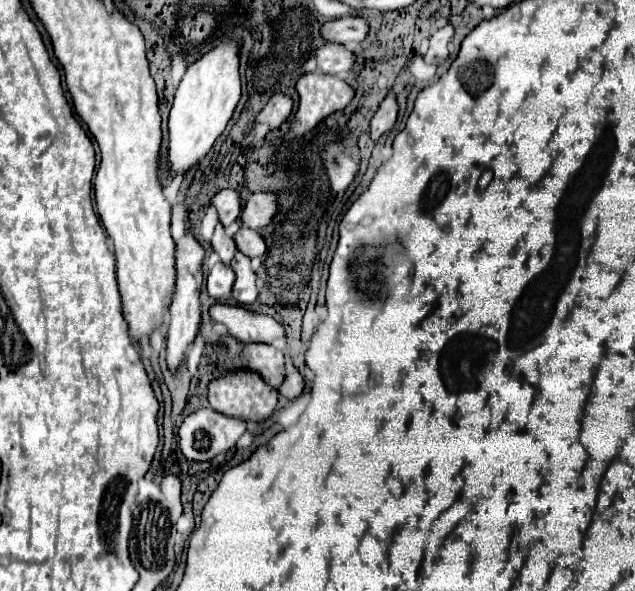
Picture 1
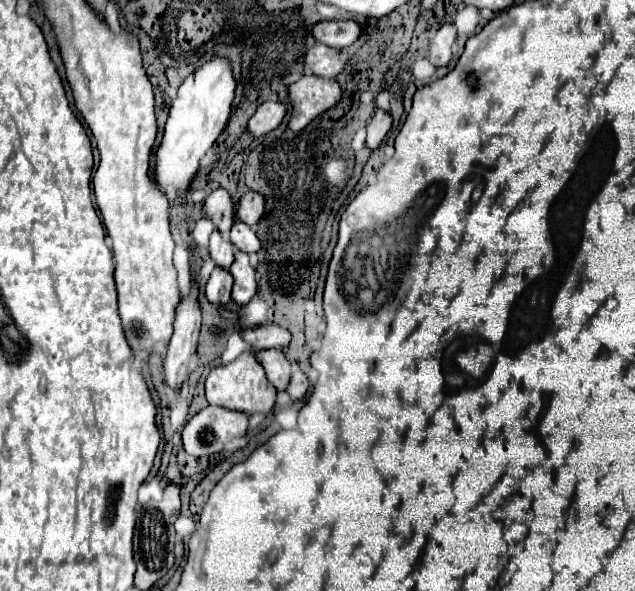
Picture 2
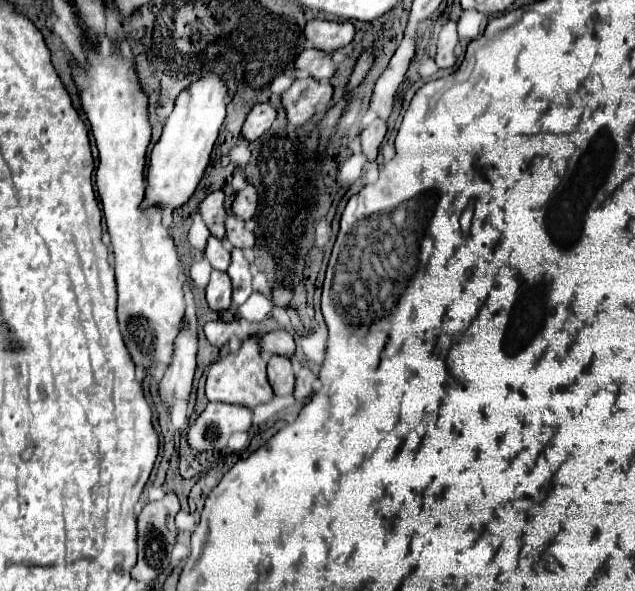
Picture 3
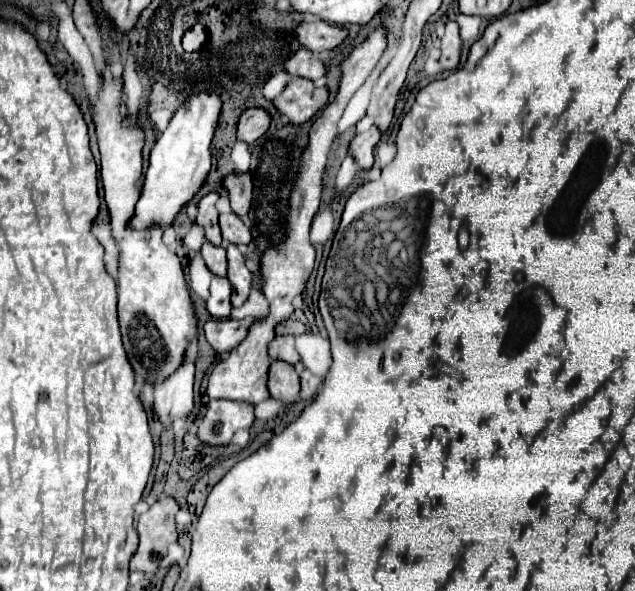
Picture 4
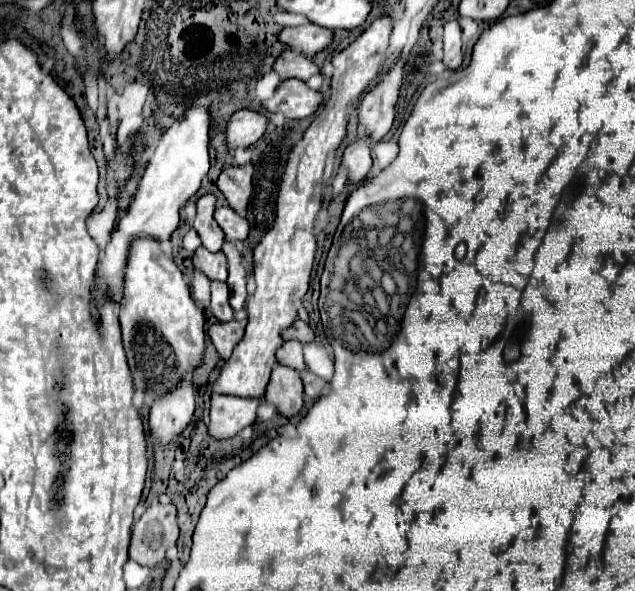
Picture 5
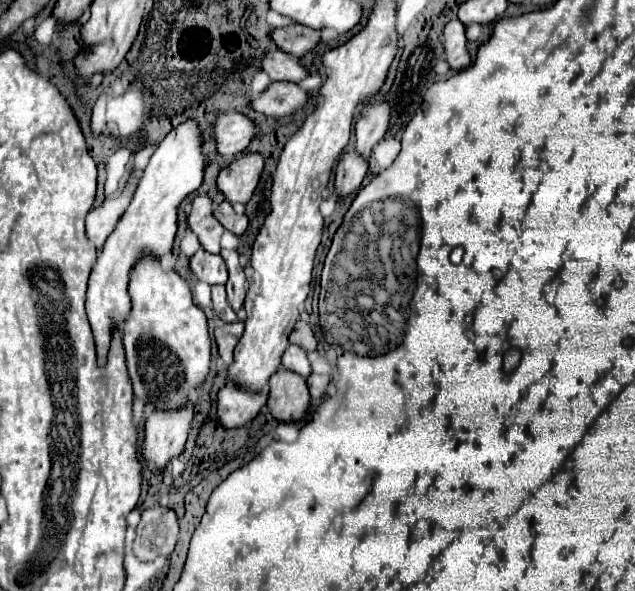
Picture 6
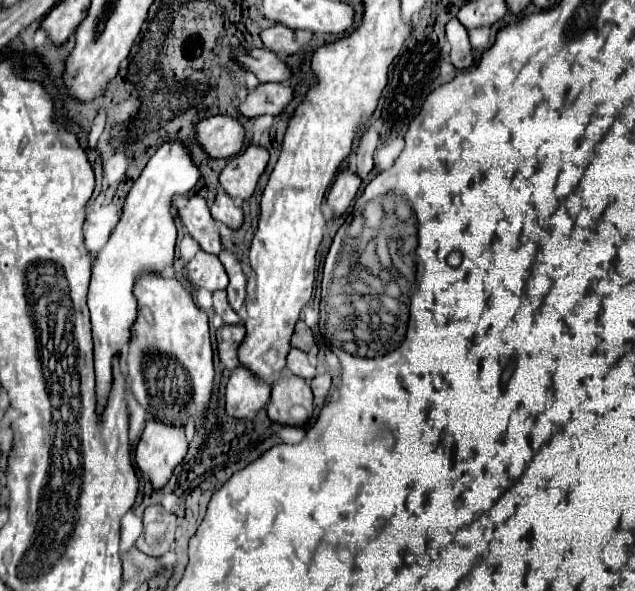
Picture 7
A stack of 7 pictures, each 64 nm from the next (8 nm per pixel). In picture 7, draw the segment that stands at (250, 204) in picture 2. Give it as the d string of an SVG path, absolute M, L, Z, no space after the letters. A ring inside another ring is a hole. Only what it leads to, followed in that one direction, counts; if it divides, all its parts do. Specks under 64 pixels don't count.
M250 144L242 154L232 158L220 172L222 190L228 192L230 198L248 200L266 164L268 164L268 152L262 146Z

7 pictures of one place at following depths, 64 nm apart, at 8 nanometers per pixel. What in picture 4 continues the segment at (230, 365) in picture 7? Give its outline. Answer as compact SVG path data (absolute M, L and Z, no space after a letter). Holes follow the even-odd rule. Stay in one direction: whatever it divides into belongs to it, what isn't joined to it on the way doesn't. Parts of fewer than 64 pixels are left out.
M208 320L204 324L204 336L208 344L218 354L228 354L232 348L236 348L248 334L248 328L254 324L254 320Z

